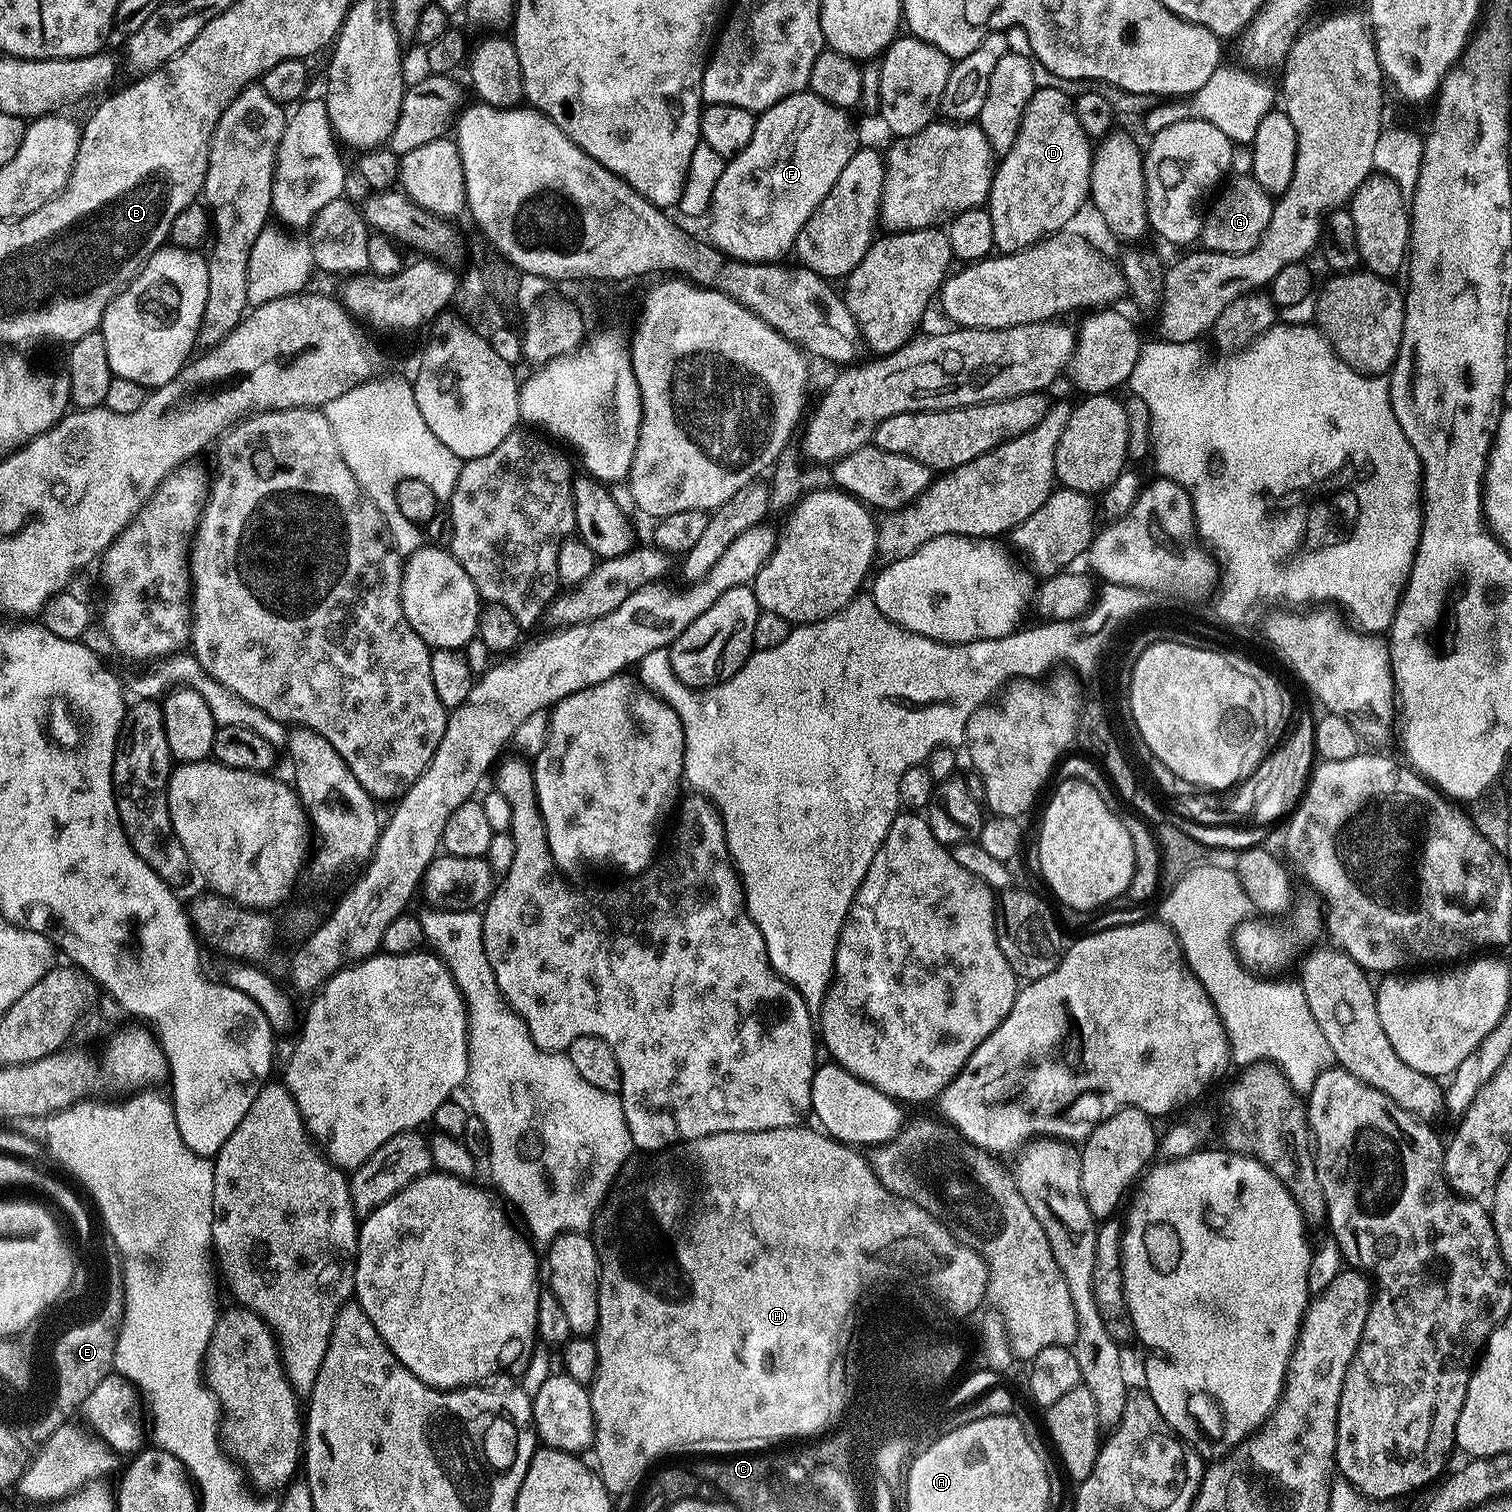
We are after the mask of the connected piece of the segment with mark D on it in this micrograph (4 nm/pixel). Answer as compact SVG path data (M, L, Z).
M1037 88L1024 111L1018 138L995 167L987 210L994 222L995 251L1021 252L1065 231L1089 199L1093 141L1076 117L1073 97L1060 89Z

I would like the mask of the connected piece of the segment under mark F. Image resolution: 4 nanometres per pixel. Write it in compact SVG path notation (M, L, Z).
M811 90L782 98L782 102L770 106L765 112L756 116L754 138L750 138L747 146L737 156L731 157L725 163L722 178L718 178L718 186L714 190L714 198L712 199L710 212L711 216L713 215L713 222L716 223L716 240L714 239L714 244L724 253L725 257L733 260L745 260L751 264L766 264L779 261L784 258L780 256L786 255L787 252L791 253L795 249L796 239L802 230L802 226L806 226L810 214L814 214L814 210L818 210L822 198L826 198L826 194L830 194L830 186L834 186L834 182L838 182L838 174L842 174L846 162L856 153L858 141L856 141L855 130L848 125L848 116L849 113L845 109L835 108L832 104L827 104L825 100L814 95Z

